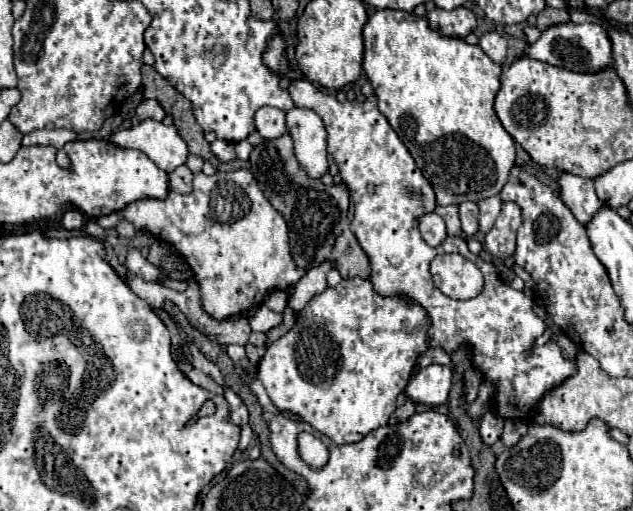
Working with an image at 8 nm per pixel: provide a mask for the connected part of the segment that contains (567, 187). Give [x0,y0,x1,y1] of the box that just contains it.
[559,174,603,224]

